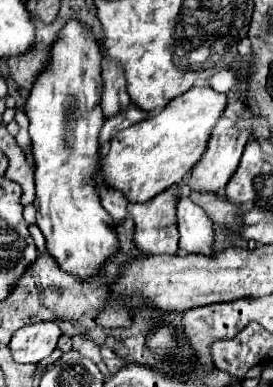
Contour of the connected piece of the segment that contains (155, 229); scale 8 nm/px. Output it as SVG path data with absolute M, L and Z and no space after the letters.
M171 186L145 204L129 204L129 214L135 220L135 246L145 254L177 254L177 198L179 186Z

